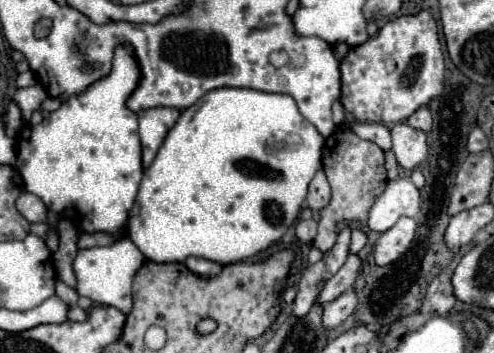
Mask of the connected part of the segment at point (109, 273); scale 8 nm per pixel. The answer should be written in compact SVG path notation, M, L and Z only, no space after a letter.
M129 237L117 239L113 245L103 247L103 249L83 249L77 253L77 259L73 263L75 275L77 275L77 293L83 297L89 297L97 305L107 305L123 311L125 315L131 311L133 301L131 301L131 283L139 267L143 265L145 257Z

